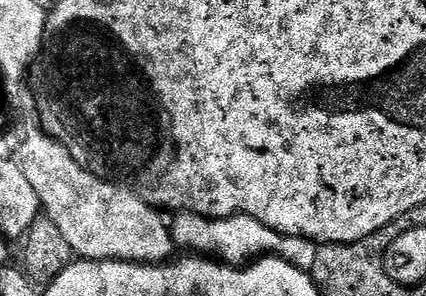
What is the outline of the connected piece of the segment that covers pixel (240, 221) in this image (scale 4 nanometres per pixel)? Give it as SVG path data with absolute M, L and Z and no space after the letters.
M180 212L175 217L176 219L171 219L170 222L172 241L179 249L180 246L184 249L181 251L211 256L229 264L247 264L261 256L275 256L284 258L292 266L311 267L314 250L307 241L288 238L245 214L235 214L229 218L207 218L201 214Z

